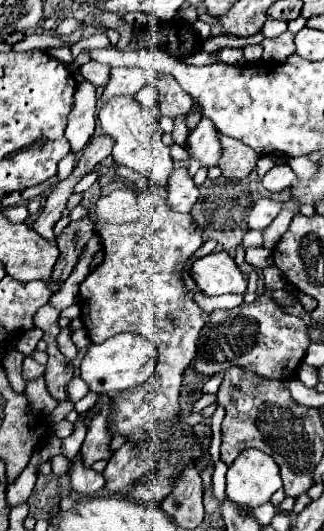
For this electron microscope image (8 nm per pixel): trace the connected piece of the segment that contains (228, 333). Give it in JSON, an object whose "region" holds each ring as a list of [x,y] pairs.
{"region":[[[266,292],[252,304],[240,304],[232,310],[214,310],[210,314],[200,332],[194,368],[204,376],[212,376],[228,370],[230,366],[240,366],[264,378],[288,380],[296,378],[308,344],[306,322],[296,314],[284,312]]]}

